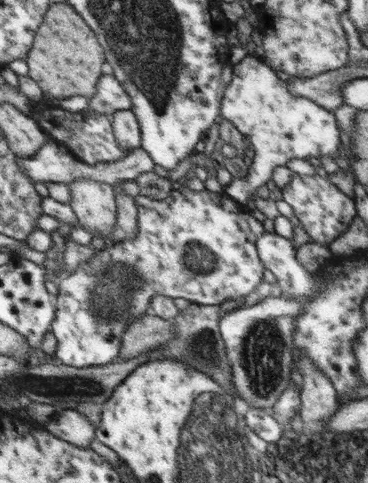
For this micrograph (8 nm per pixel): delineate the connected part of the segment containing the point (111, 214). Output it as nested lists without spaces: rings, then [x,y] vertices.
[[[88,178],[77,179],[70,186],[70,205],[78,216],[79,225],[92,234],[111,238],[111,230],[118,225],[114,186]]]

